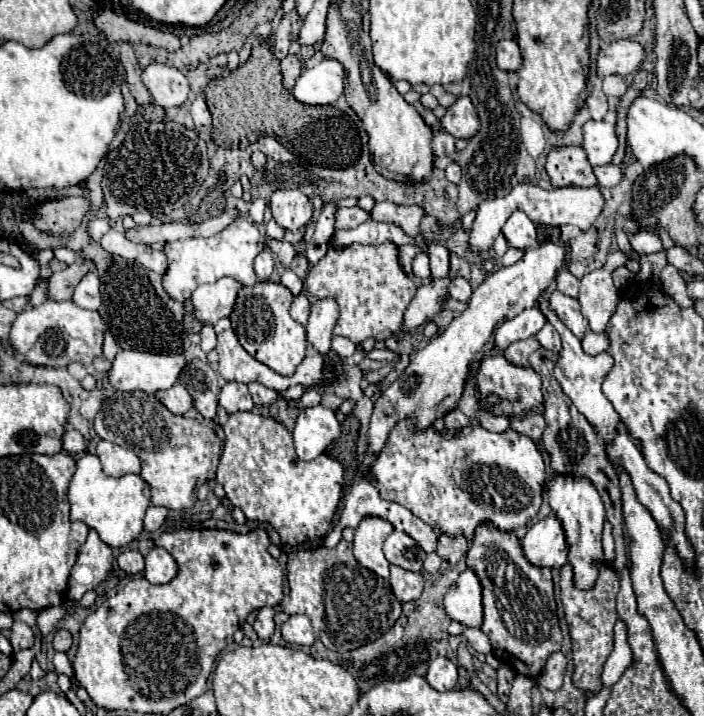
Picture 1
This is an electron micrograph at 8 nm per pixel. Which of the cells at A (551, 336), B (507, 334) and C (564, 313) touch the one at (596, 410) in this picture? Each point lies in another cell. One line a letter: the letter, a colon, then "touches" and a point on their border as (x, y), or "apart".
A: touches (558, 333)
B: touches (542, 314)
C: touches (561, 320)

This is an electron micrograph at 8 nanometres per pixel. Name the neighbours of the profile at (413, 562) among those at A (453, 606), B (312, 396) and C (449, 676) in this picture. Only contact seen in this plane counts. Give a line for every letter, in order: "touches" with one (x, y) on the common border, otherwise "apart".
A: apart
B: apart
C: apart

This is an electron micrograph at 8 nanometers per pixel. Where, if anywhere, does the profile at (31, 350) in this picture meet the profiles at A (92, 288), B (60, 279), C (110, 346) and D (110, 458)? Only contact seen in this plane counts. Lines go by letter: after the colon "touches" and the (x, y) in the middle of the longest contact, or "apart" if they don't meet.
A: touches (83, 307)
B: touches (59, 300)
C: touches (102, 341)
D: apart

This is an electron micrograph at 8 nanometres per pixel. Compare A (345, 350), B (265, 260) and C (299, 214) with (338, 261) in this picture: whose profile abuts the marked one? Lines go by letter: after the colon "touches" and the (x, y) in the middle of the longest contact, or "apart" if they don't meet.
A: touches (346, 338)
B: apart
C: apart

